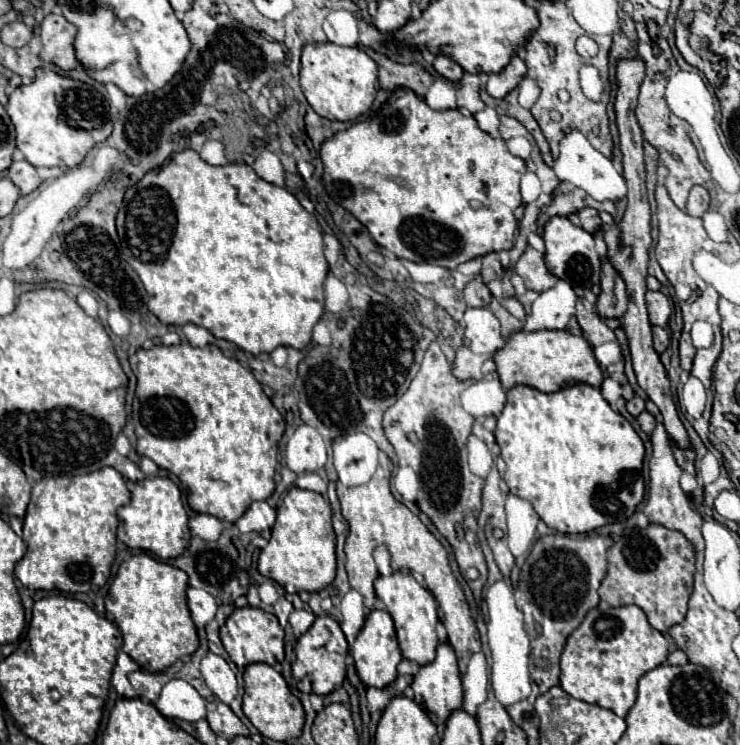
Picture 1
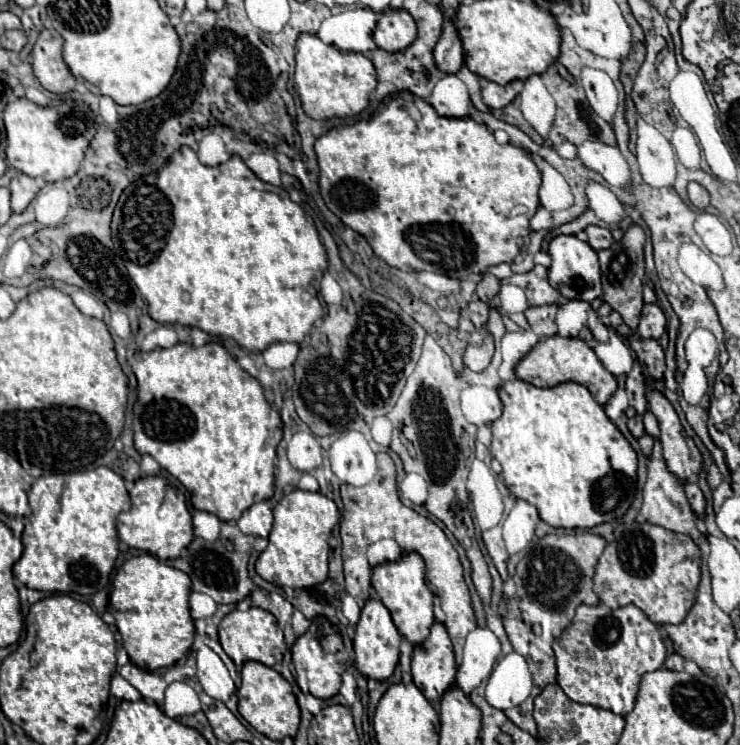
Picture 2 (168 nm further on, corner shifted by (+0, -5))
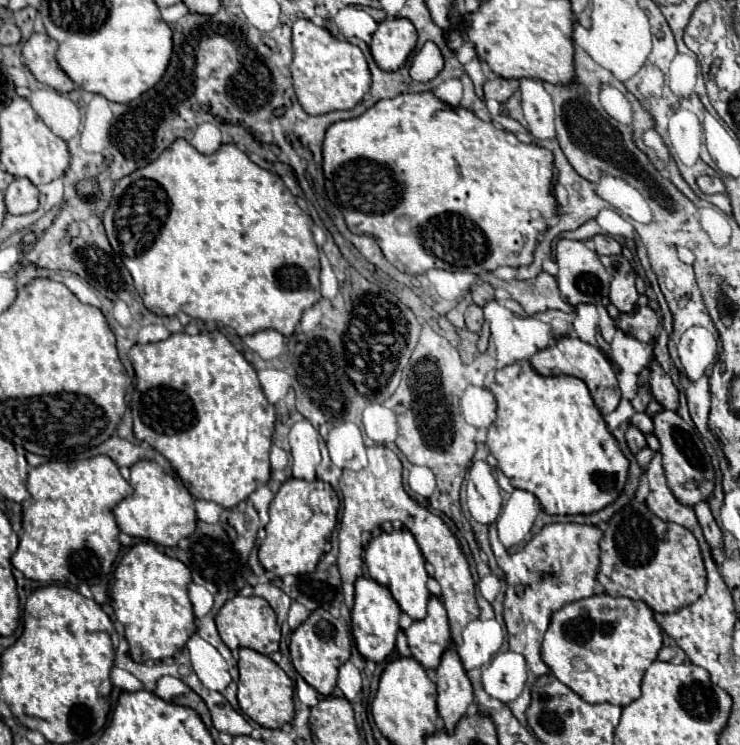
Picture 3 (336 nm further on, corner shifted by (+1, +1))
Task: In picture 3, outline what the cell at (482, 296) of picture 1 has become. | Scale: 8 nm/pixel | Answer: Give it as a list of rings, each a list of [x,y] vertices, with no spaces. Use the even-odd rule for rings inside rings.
[[[469,305],[465,311],[465,323],[467,323],[469,331],[479,333],[481,325],[483,325],[483,309],[477,305]]]

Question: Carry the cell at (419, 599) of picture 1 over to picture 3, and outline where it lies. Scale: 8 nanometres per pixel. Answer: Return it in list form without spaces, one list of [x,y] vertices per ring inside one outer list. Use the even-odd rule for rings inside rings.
[[[393,529],[393,533],[373,537],[365,547],[365,563],[369,567],[369,575],[393,593],[401,611],[405,611],[411,619],[423,619],[427,615],[427,601],[431,597],[427,589],[429,575],[425,571],[423,553],[407,529]]]

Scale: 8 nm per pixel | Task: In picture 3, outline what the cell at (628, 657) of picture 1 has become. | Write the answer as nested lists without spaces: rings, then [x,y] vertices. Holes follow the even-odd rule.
[[[603,593],[573,601],[553,613],[541,657],[553,675],[583,701],[627,707],[641,695],[641,679],[661,645],[661,627],[647,603]]]

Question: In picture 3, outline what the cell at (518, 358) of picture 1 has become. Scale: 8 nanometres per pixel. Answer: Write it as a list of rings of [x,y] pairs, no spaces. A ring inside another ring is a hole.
[[[569,335],[561,337],[555,345],[535,353],[531,357],[531,365],[541,375],[571,375],[571,377],[577,377],[577,379],[585,381],[585,385],[591,391],[591,397],[593,397],[595,405],[599,407],[599,411],[603,415],[615,411],[619,401],[621,401],[621,389],[619,389],[617,373],[615,373],[611,361],[607,359],[605,353],[601,353],[599,347],[593,347],[593,345],[585,343],[585,341],[581,341],[579,337],[569,337]]]

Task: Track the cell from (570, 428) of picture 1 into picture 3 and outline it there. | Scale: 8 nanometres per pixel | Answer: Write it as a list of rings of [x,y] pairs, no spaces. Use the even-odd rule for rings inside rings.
[[[525,359],[497,369],[489,391],[497,399],[497,419],[489,427],[485,445],[495,457],[497,467],[509,477],[515,489],[533,493],[549,515],[595,513],[621,495],[627,481],[629,461],[623,457],[615,437],[609,433],[601,411],[595,407],[593,397],[581,379],[569,375],[539,375]]]

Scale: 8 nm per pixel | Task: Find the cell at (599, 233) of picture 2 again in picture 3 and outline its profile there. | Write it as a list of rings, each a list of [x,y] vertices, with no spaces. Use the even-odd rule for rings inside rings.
[[[595,235],[593,237],[595,241],[595,249],[597,249],[597,255],[619,255],[621,253],[621,243],[617,243],[613,237],[609,235]]]

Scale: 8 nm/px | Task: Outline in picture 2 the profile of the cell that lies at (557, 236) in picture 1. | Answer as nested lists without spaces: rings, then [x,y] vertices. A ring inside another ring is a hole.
[[[558,235],[550,241],[548,253],[552,257],[552,265],[548,269],[548,281],[554,289],[558,289],[566,299],[582,299],[588,303],[600,297],[602,285],[600,285],[598,255],[586,241],[580,241],[576,235]]]

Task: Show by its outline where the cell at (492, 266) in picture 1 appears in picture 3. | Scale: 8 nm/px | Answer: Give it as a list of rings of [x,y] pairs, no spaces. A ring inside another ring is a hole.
[[[477,281],[477,283],[473,285],[471,293],[473,293],[473,303],[479,305],[479,307],[485,307],[485,303],[489,303],[489,301],[493,299],[493,293],[495,293],[495,291],[493,291],[493,287],[491,287],[489,283]]]

